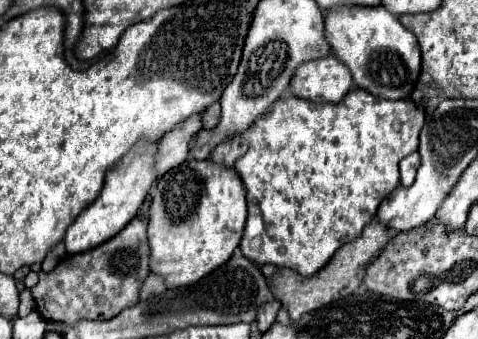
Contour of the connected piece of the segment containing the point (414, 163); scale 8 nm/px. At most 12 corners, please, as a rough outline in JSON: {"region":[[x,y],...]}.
{"region":[[418,152],[400,162],[402,186],[410,186],[420,166]]}

